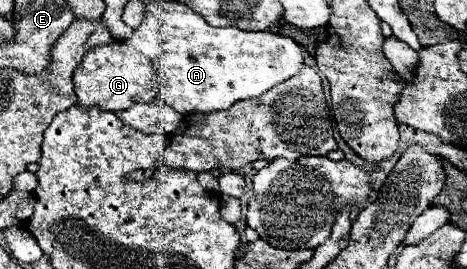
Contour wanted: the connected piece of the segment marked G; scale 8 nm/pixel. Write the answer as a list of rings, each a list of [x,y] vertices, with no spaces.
[[[112,41],[110,45],[102,45],[90,49],[82,63],[72,73],[74,91],[78,95],[78,103],[86,107],[100,107],[104,111],[124,111],[132,103],[150,103],[156,99],[158,77],[150,65],[150,61],[132,49],[126,41]]]

